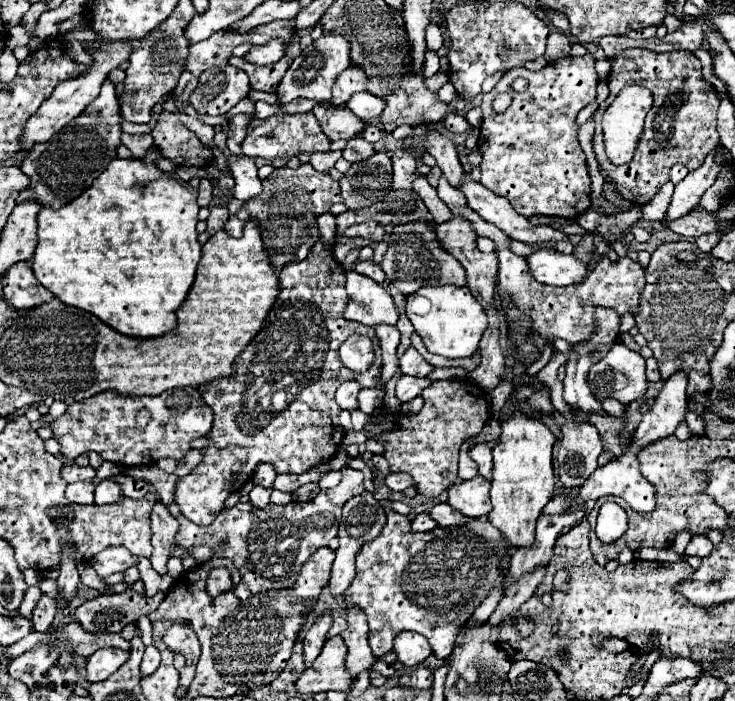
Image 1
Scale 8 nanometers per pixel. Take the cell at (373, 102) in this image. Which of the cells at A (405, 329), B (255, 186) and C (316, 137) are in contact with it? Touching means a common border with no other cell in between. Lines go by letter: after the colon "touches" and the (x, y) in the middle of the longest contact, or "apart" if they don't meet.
A: apart
B: apart
C: apart

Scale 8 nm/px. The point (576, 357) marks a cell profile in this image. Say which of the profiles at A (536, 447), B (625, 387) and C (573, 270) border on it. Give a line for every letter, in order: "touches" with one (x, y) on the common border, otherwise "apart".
A: apart
B: touches (590, 369)
C: apart

